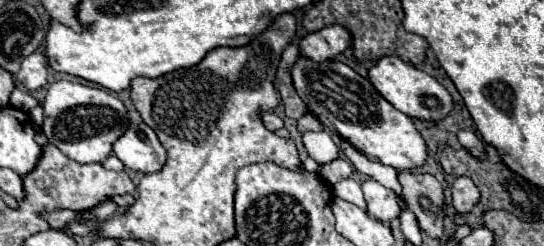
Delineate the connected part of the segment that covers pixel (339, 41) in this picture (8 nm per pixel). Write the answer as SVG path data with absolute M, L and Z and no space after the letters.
M327 26L319 32L311 32L299 40L299 56L305 56L313 62L325 62L341 54L351 42L349 32L343 26Z

